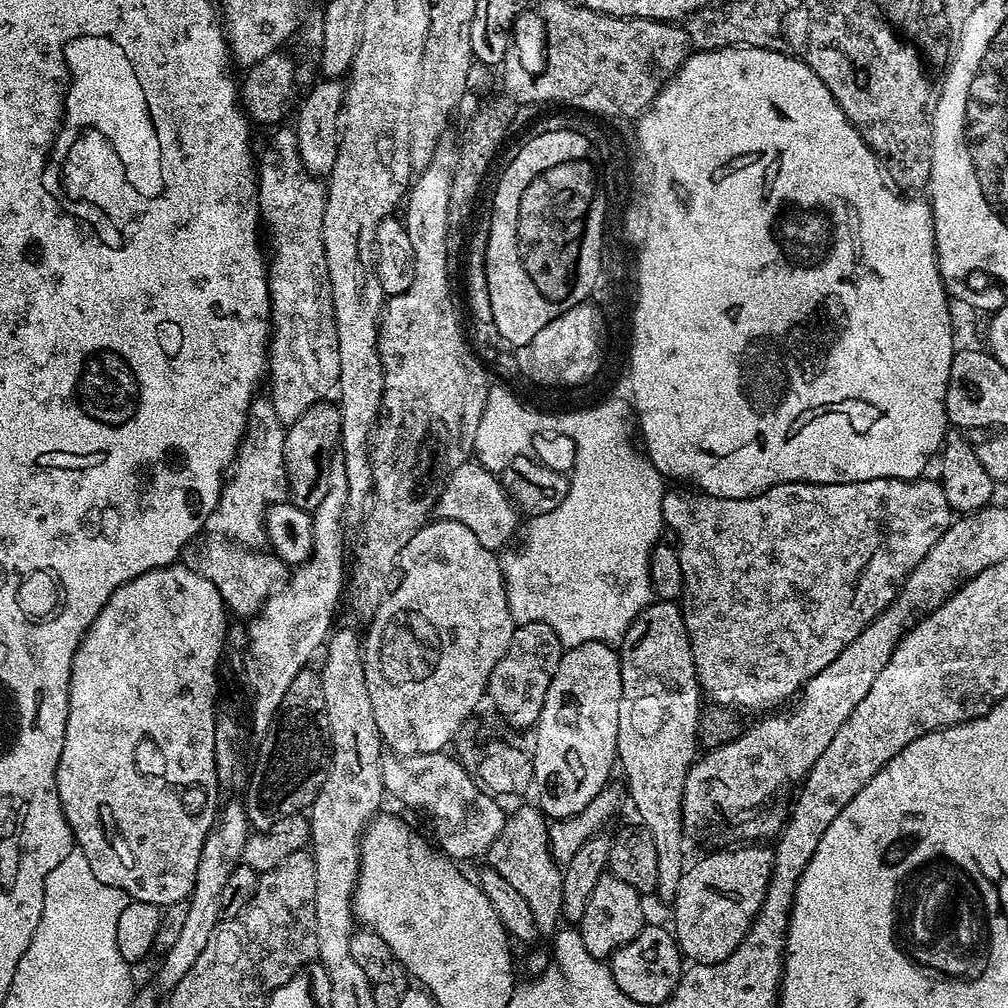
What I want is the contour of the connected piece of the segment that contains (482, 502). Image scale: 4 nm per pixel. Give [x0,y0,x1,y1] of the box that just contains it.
[434,462,518,550]

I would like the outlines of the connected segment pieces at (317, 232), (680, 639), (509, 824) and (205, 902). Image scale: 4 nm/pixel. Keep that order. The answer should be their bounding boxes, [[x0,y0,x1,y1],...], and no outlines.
[[256,127,340,426],[616,599,702,906],[490,808,562,938],[160,800,250,990]]

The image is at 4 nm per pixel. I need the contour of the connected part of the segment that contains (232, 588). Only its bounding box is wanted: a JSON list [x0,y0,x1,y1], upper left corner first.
[183,538,285,617]

